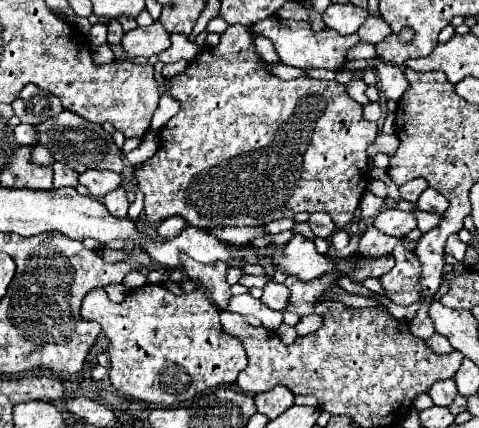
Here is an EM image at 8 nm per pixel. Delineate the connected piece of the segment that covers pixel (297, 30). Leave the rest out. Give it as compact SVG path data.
M268 17L260 23L252 25L252 33L264 35L272 41L278 57L282 63L290 65L290 67L300 67L300 69L308 69L308 67L324 67L324 69L334 69L338 71L344 63L346 63L346 51L358 43L358 35L338 35L332 29L322 29L320 33L314 33L310 29L310 23L306 21L294 21L294 19L282 19L282 17Z

